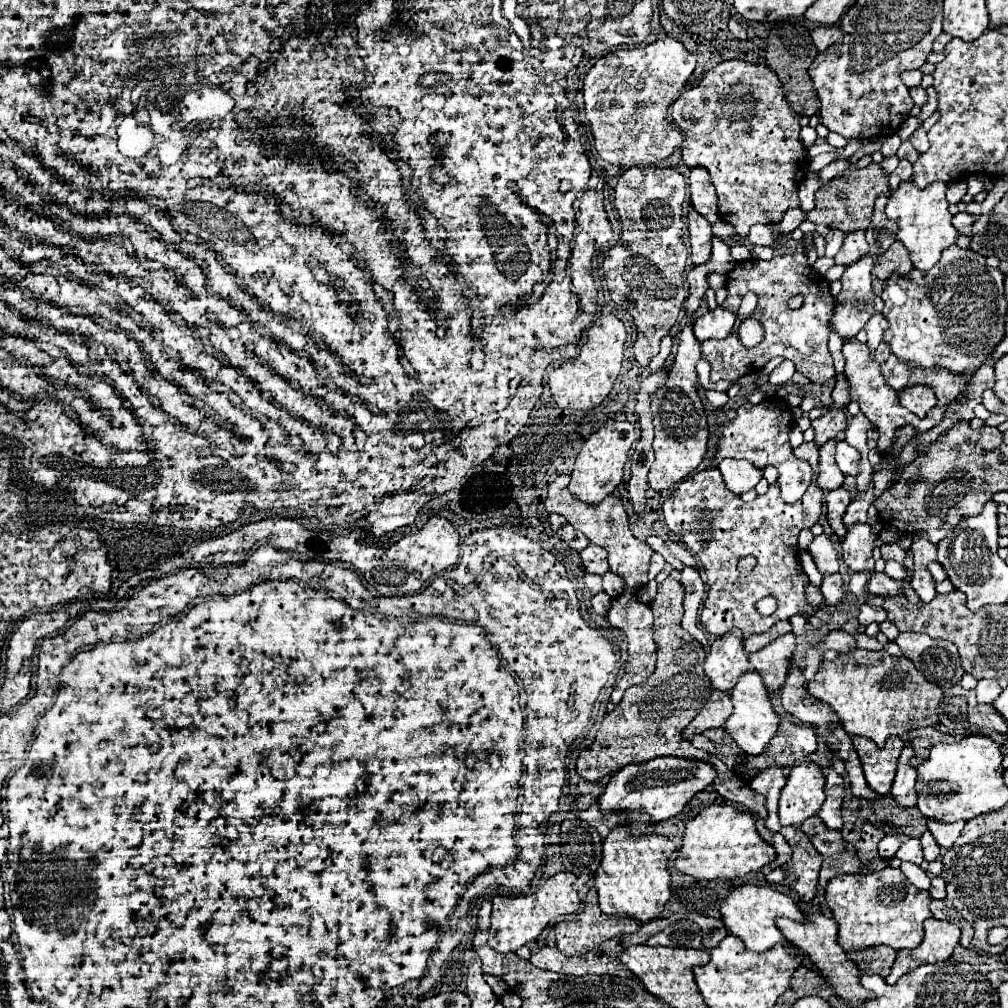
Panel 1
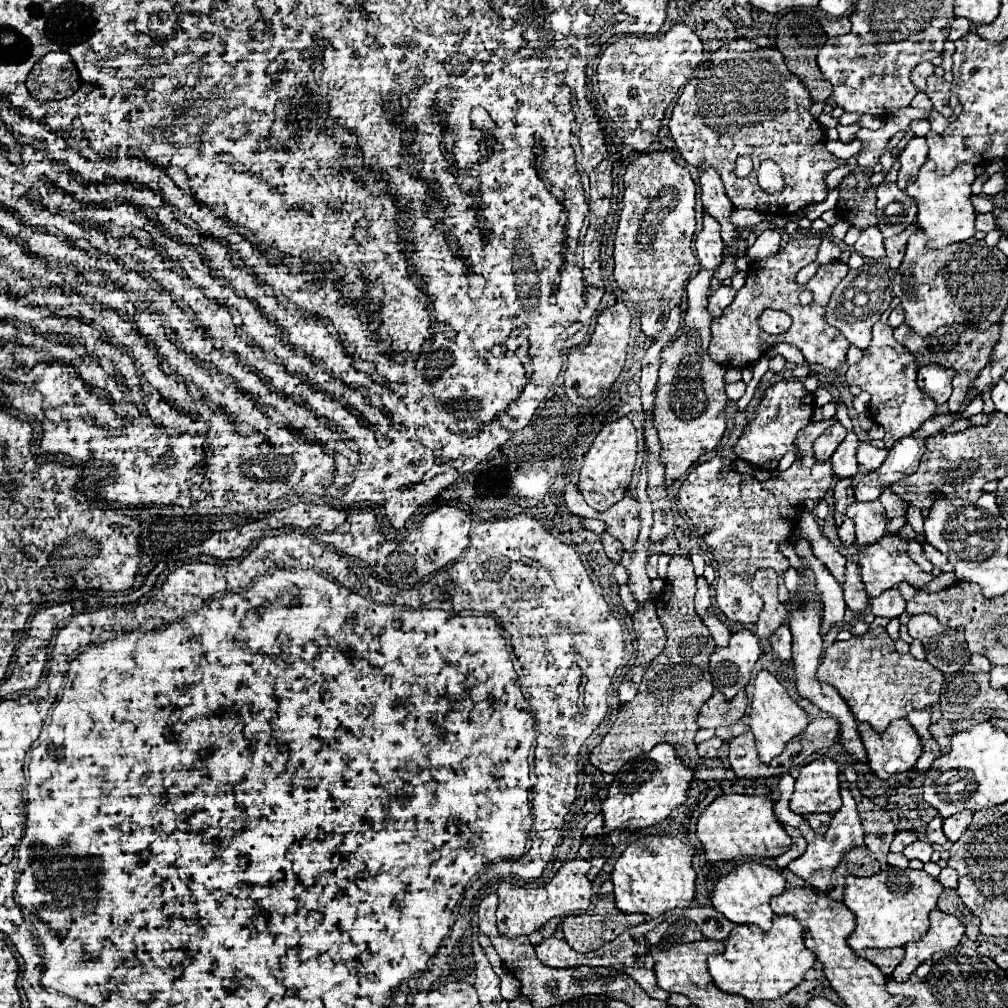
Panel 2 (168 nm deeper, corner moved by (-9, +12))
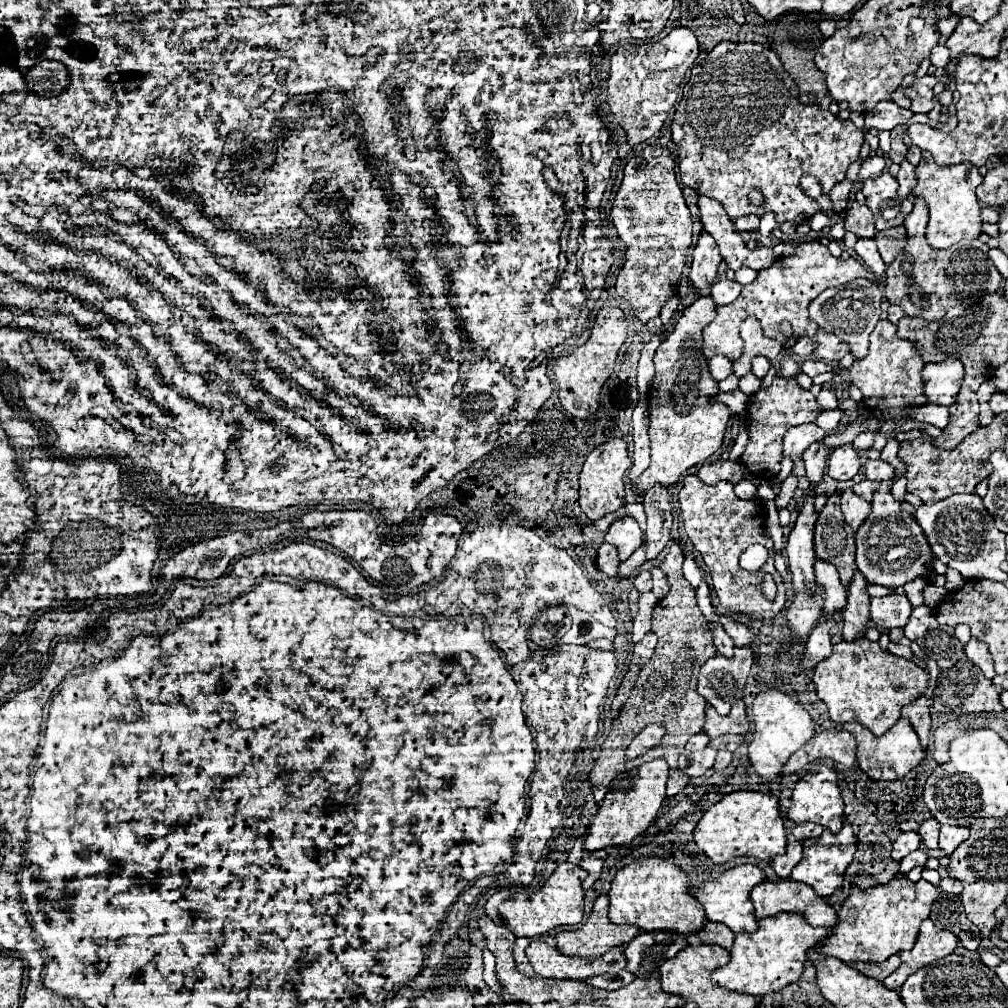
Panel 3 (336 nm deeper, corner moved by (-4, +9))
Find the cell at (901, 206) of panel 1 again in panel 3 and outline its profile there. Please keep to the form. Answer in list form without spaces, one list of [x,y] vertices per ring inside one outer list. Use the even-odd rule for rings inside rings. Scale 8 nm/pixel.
[[[922,152],[922,160],[916,166],[918,184],[914,188],[914,196],[922,196],[930,210],[930,222],[926,230],[928,244],[932,248],[948,248],[960,240],[974,240],[982,234],[982,216],[980,204],[974,190],[982,184],[982,174],[974,164],[954,164],[950,168],[942,168],[934,162],[930,152]]]

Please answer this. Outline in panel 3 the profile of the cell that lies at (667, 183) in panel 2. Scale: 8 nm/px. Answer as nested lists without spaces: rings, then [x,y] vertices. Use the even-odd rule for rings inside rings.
[[[646,146],[640,154],[632,156],[624,168],[622,186],[612,204],[612,222],[618,236],[626,242],[626,264],[616,278],[616,292],[632,304],[636,316],[642,322],[660,314],[664,302],[676,292],[676,282],[682,278],[682,268],[686,264],[686,250],[692,246],[692,216],[684,202],[682,188],[676,182],[676,160],[674,154],[664,146]]]

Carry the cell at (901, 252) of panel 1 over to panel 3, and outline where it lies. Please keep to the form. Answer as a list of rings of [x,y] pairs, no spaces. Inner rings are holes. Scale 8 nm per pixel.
[[[896,226],[896,228],[890,228],[890,230],[882,230],[882,232],[876,232],[876,244],[878,244],[878,252],[882,256],[882,260],[886,264],[890,264],[894,260],[894,256],[904,248],[906,244],[906,232],[904,232],[904,226]]]

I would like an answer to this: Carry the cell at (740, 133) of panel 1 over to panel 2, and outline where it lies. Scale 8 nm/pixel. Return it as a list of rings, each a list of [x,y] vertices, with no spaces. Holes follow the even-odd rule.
[[[737,39],[731,47],[721,47],[711,53],[709,61],[699,65],[673,109],[669,129],[687,163],[699,169],[715,167],[721,173],[725,193],[735,209],[793,215],[801,207],[827,197],[823,179],[835,167],[833,155],[825,149],[825,131],[809,115],[811,105],[813,101],[807,89],[787,71],[779,49],[763,49],[745,39]],[[741,155],[749,155],[753,167],[765,159],[773,159],[783,171],[785,189],[769,195],[759,183],[747,181],[747,177],[737,179],[733,169],[735,159]]]

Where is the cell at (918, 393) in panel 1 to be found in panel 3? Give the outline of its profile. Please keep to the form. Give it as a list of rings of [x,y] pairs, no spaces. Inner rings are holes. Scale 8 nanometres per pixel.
[[[944,360],[924,366],[924,394],[930,402],[950,406],[954,404],[962,386],[964,368],[960,360]]]

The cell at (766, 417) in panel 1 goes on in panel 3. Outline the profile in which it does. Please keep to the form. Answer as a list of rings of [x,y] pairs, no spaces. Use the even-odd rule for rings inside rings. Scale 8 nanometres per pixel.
[[[776,376],[774,382],[768,388],[758,390],[756,394],[750,396],[746,404],[746,426],[748,426],[748,446],[742,454],[742,464],[758,478],[770,480],[776,478],[780,472],[780,462],[782,462],[782,438],[788,432],[788,428],[806,424],[806,422],[816,422],[818,414],[822,408],[818,406],[814,394],[810,390],[804,390],[798,386],[796,378],[782,378]]]

